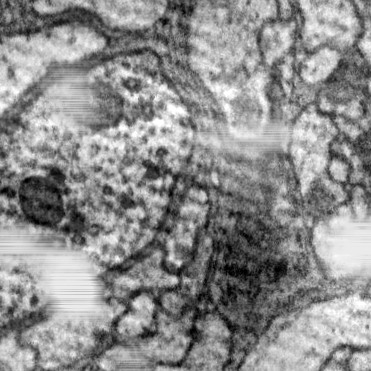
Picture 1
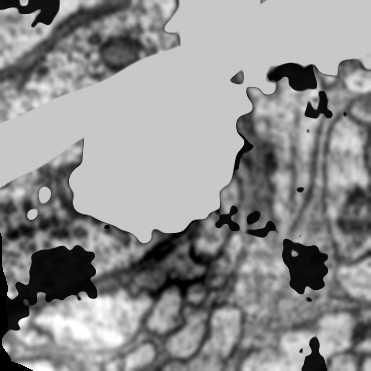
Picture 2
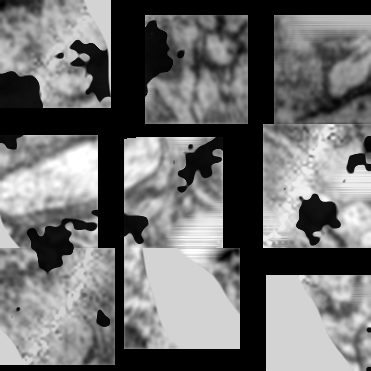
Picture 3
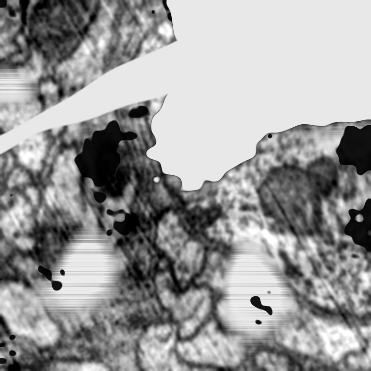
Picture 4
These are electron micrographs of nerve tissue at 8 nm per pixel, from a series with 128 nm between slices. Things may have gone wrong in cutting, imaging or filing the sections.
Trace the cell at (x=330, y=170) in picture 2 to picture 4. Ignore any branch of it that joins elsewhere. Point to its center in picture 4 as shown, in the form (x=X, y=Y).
(x=17, y=113)

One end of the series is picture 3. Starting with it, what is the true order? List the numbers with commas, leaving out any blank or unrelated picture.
3, 4, 1, 2

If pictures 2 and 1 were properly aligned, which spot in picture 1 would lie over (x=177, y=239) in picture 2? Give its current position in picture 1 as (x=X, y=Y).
(x=147, y=246)

